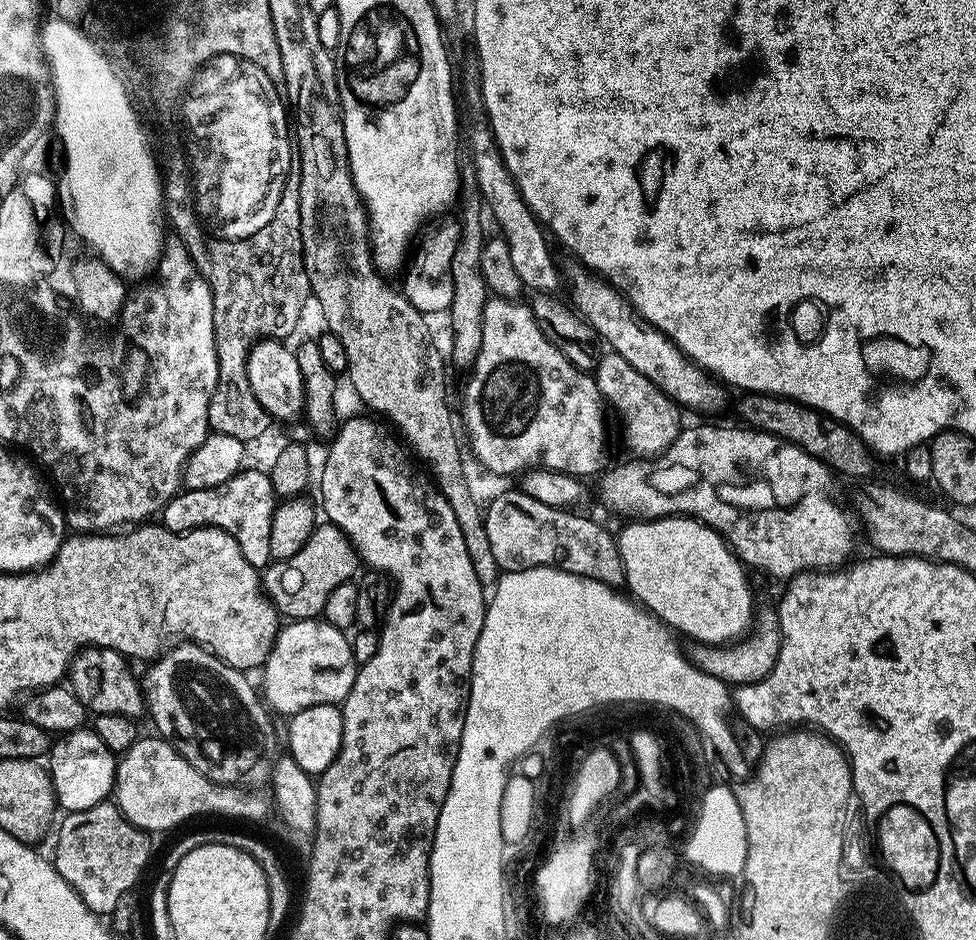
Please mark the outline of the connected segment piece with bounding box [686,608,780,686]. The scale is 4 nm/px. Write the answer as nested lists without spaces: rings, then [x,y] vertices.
[[[764,608],[755,613],[754,623],[750,631],[743,638],[735,642],[729,642],[723,646],[718,644],[693,643],[692,649],[687,650],[686,656],[695,668],[701,668],[707,676],[718,678],[723,684],[739,686],[741,684],[753,684],[766,674],[778,662],[778,650],[780,649],[780,613]]]

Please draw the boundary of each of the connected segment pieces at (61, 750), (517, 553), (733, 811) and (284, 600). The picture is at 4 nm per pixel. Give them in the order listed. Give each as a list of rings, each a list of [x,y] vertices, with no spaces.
[[[87,727],[75,732],[63,733],[53,743],[46,767],[52,777],[52,788],[56,791],[56,803],[65,813],[90,810],[90,806],[105,803],[116,787],[117,757],[98,738],[98,734]]]
[[[519,490],[494,497],[486,504],[484,529],[501,573],[559,566],[570,574],[594,578],[613,590],[619,589],[624,584],[624,567],[617,537],[613,533],[611,536],[602,525],[575,516],[574,512],[543,505]]]
[[[724,784],[706,789],[685,837],[684,850],[689,862],[706,874],[739,877],[744,870],[747,849],[746,824],[739,795]]]
[[[317,523],[306,546],[288,560],[273,562],[263,569],[262,583],[269,600],[281,617],[293,620],[314,620],[323,613],[330,590],[349,583],[358,565],[356,547],[348,535],[335,524]]]

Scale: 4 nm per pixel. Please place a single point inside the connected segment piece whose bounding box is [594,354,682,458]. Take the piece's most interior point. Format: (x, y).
(651, 419)

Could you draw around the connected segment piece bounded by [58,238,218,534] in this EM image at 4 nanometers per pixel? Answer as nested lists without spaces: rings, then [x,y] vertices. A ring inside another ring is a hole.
[[[172,238],[163,245],[163,253],[159,259],[158,271],[160,277],[157,278],[156,284],[148,284],[145,288],[140,288],[136,293],[127,297],[129,301],[128,308],[128,330],[132,336],[132,344],[118,344],[118,368],[122,370],[122,376],[118,382],[114,382],[114,390],[116,390],[116,408],[112,410],[112,426],[92,426],[88,424],[88,420],[76,420],[80,418],[76,412],[76,398],[62,398],[60,396],[60,410],[62,410],[62,418],[66,418],[64,422],[64,430],[66,430],[66,446],[70,446],[70,456],[64,458],[64,464],[60,464],[58,474],[66,474],[66,484],[68,486],[67,498],[70,502],[62,502],[65,525],[73,533],[76,534],[104,534],[109,530],[119,529],[121,526],[136,526],[141,522],[147,521],[149,518],[161,511],[164,505],[181,491],[182,488],[182,469],[184,463],[188,461],[188,455],[191,454],[198,446],[202,446],[202,442],[208,435],[210,429],[208,426],[208,407],[210,406],[210,398],[214,394],[214,386],[218,382],[218,358],[214,350],[214,302],[212,301],[212,291],[206,281],[204,275],[196,269],[196,264],[188,256],[188,250],[184,247],[183,240]]]

